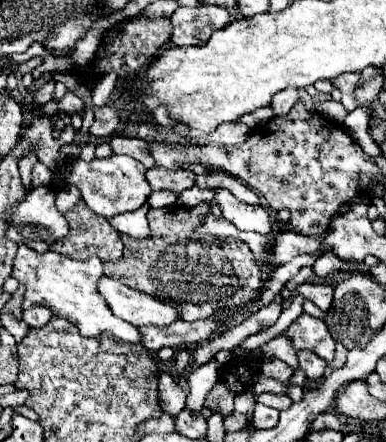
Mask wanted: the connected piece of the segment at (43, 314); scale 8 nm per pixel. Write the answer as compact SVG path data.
M32 307L32 309L24 311L24 321L30 327L44 327L50 321L50 317L52 317L52 313L48 309L42 309L42 307Z

